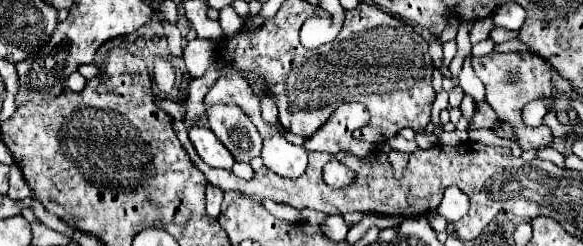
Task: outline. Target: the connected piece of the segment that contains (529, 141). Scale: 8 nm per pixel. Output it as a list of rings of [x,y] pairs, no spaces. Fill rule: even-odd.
[[[509,51],[509,53],[489,53],[483,57],[471,57],[471,65],[477,73],[477,77],[485,83],[487,87],[487,103],[495,109],[497,117],[501,121],[507,121],[515,131],[517,131],[517,143],[523,147],[523,151],[527,149],[539,149],[545,147],[553,141],[553,135],[549,131],[549,127],[541,125],[537,129],[527,127],[521,119],[521,109],[523,105],[527,105],[533,99],[547,99],[551,97],[551,73],[549,67],[545,65],[545,61],[541,57],[537,57],[531,51]],[[517,73],[519,81],[517,83],[507,83],[505,77]]]

